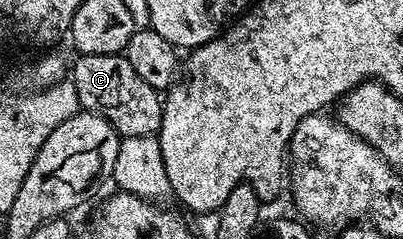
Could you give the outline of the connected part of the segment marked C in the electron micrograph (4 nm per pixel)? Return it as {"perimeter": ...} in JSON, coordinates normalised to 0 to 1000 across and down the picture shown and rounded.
{"perimeter":[[[310,226],[201,230],[179,264],[179,343],[189,372],[196,452],[206,469],[263,494],[303,582],[318,573],[390,569],[402,502],[404,402],[395,368],[367,356],[337,289],[313,251]]]}

